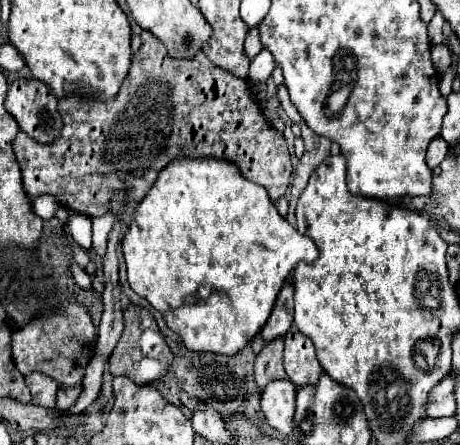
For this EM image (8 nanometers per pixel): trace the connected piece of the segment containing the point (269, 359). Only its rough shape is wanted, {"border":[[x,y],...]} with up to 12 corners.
{"border":[[276,338],[256,356],[258,392],[268,382],[286,378],[284,340]]}

